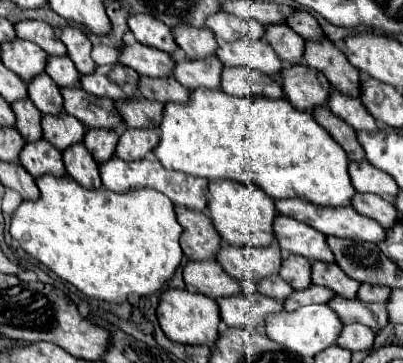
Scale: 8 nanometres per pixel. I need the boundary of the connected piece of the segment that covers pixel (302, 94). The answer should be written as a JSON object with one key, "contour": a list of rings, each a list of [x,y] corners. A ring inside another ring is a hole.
{"contour":[[[307,65],[285,67],[281,77],[287,101],[299,111],[313,111],[315,105],[325,105],[331,95],[331,83],[325,75]]]}

